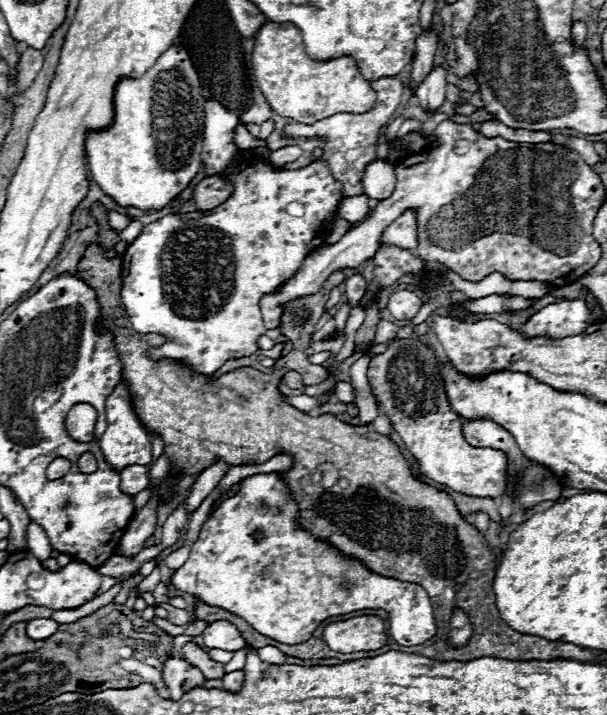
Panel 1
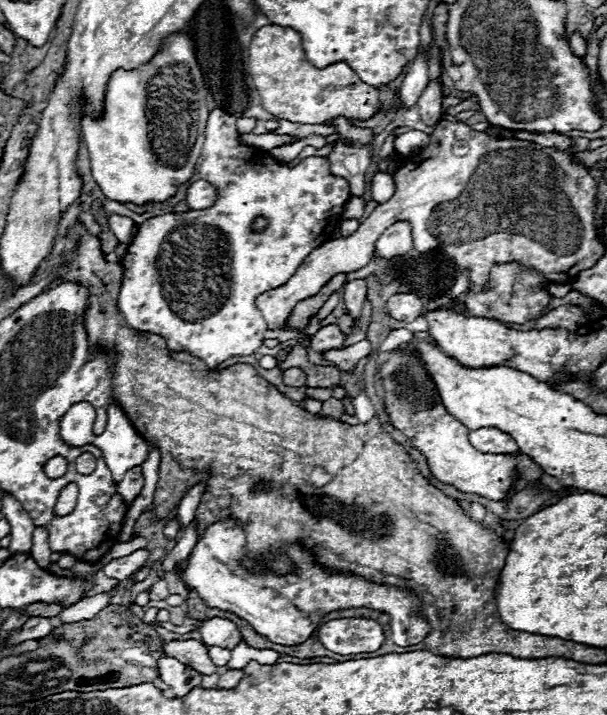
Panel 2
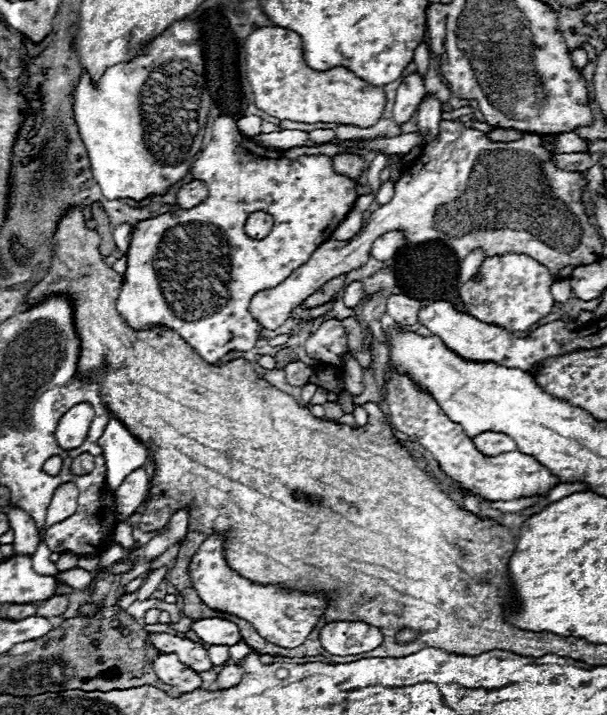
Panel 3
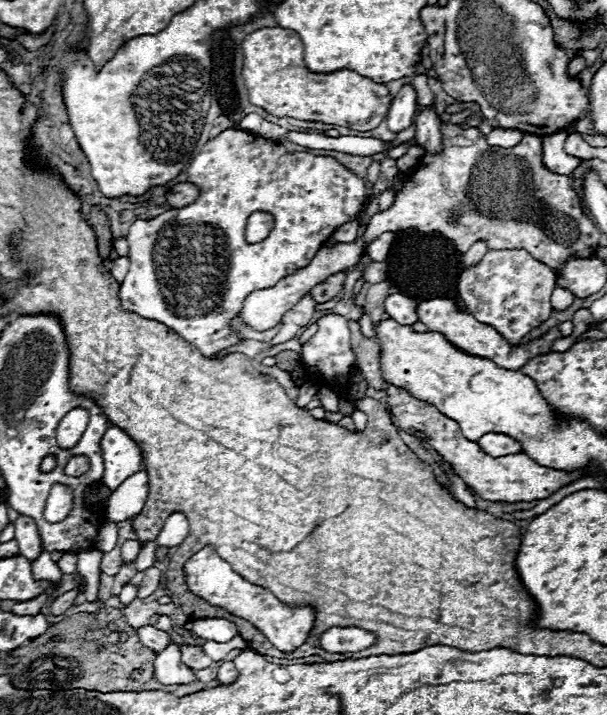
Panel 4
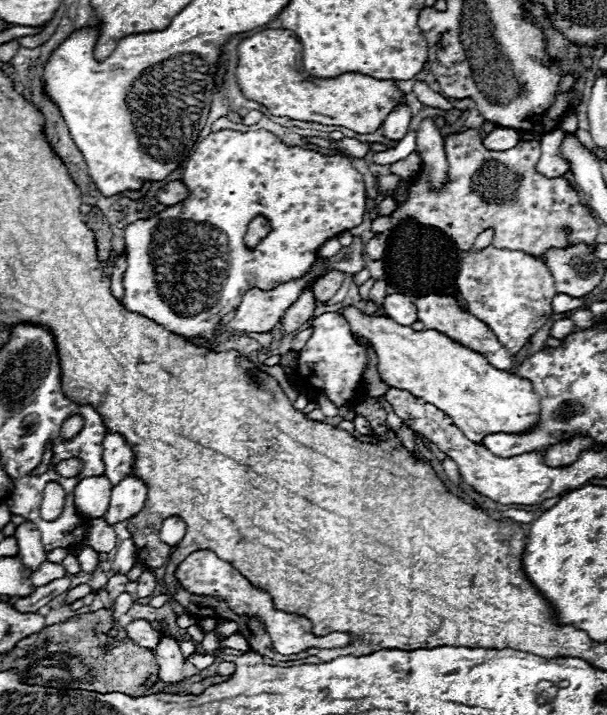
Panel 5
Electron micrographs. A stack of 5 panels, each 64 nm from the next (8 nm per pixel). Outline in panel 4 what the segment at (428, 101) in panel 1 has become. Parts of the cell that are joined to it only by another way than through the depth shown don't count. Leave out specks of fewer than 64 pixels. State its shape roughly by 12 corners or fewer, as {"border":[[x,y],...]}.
{"border":[[434,106],[416,116],[416,144],[442,150],[440,118]]}

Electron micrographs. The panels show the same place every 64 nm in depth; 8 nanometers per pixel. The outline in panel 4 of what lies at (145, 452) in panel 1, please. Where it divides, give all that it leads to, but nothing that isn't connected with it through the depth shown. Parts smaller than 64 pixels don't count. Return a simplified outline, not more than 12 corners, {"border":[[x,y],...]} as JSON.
{"border":[[118,426],[102,440],[104,478],[116,490],[142,470],[140,446]]}

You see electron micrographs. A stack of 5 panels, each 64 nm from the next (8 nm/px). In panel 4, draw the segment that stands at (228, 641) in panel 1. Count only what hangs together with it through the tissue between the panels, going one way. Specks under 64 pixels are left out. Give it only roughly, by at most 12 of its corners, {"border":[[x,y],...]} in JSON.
{"border":[[200,618],[184,628],[198,638],[228,642],[238,636],[236,624],[224,618]]}

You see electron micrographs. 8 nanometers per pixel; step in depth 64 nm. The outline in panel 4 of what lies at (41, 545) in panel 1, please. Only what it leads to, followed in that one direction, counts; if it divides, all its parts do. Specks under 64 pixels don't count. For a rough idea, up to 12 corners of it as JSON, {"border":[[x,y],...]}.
{"border":[[42,550],[32,562],[34,578],[58,580],[60,568]]}

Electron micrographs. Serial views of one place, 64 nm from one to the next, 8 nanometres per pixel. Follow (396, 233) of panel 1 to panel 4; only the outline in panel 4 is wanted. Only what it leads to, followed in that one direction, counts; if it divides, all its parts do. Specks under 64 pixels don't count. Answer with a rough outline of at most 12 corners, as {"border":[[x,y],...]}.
{"border":[[384,232],[368,246],[374,262],[386,260],[394,232]]}

